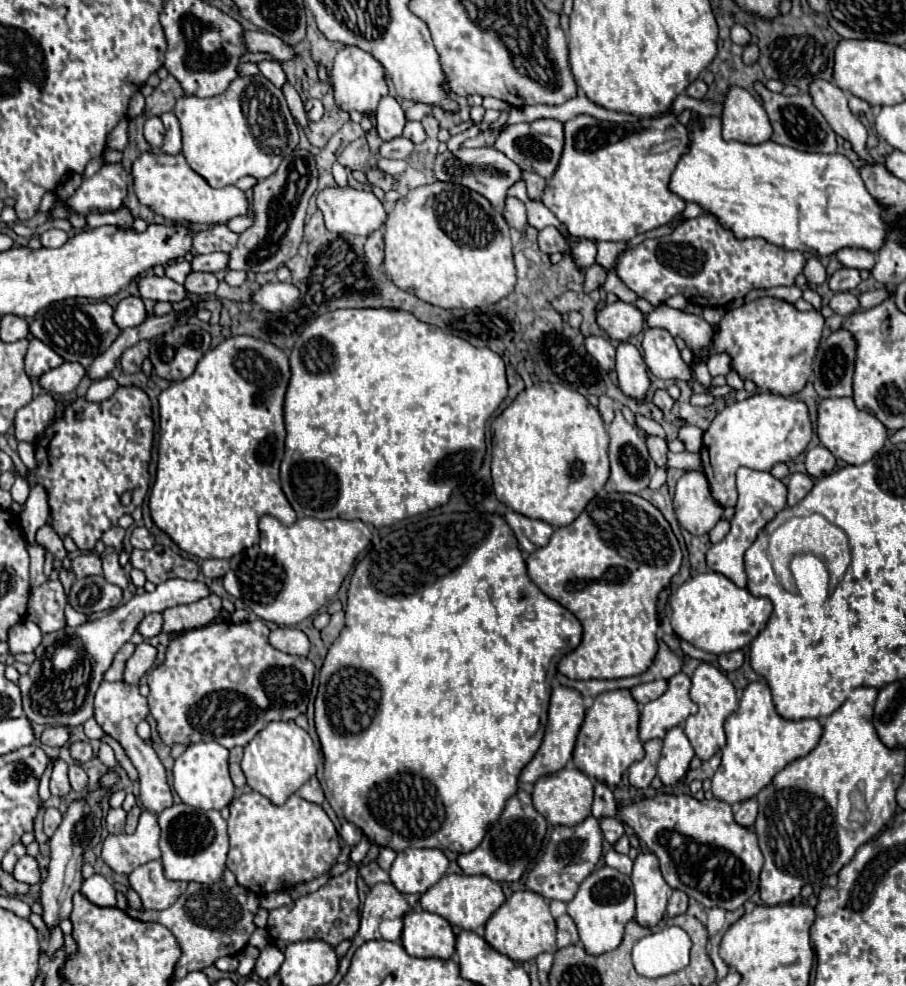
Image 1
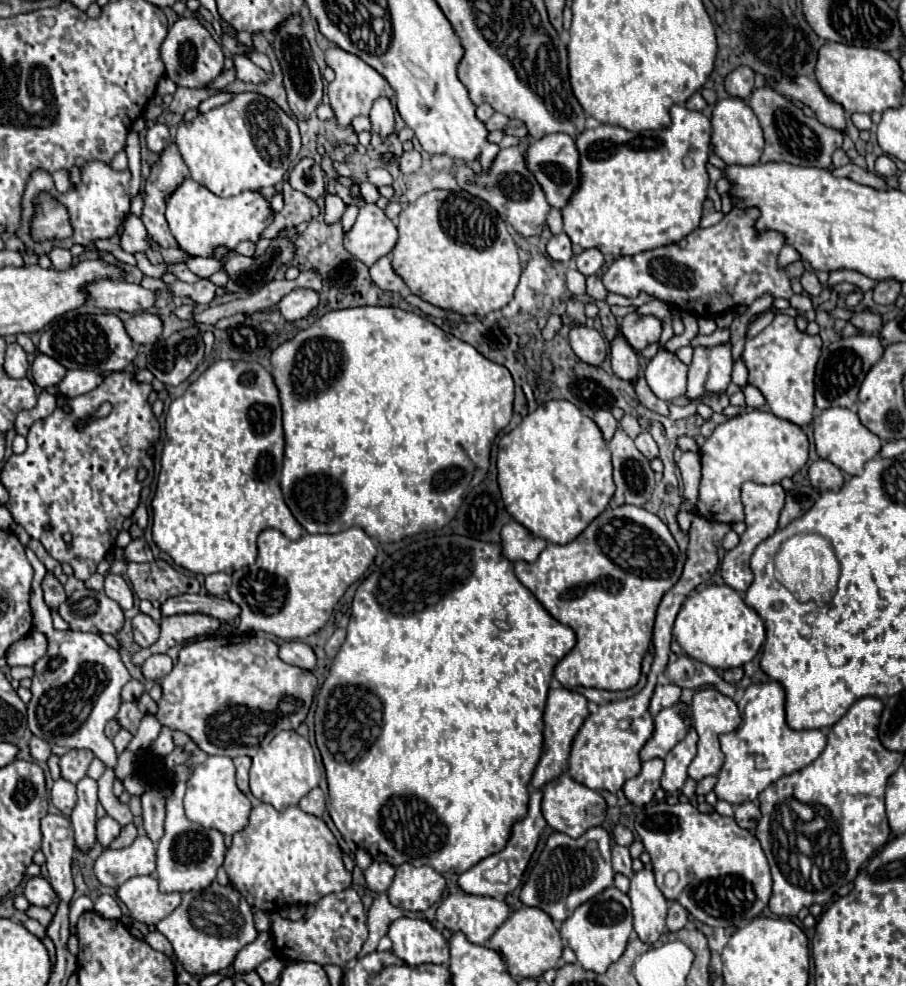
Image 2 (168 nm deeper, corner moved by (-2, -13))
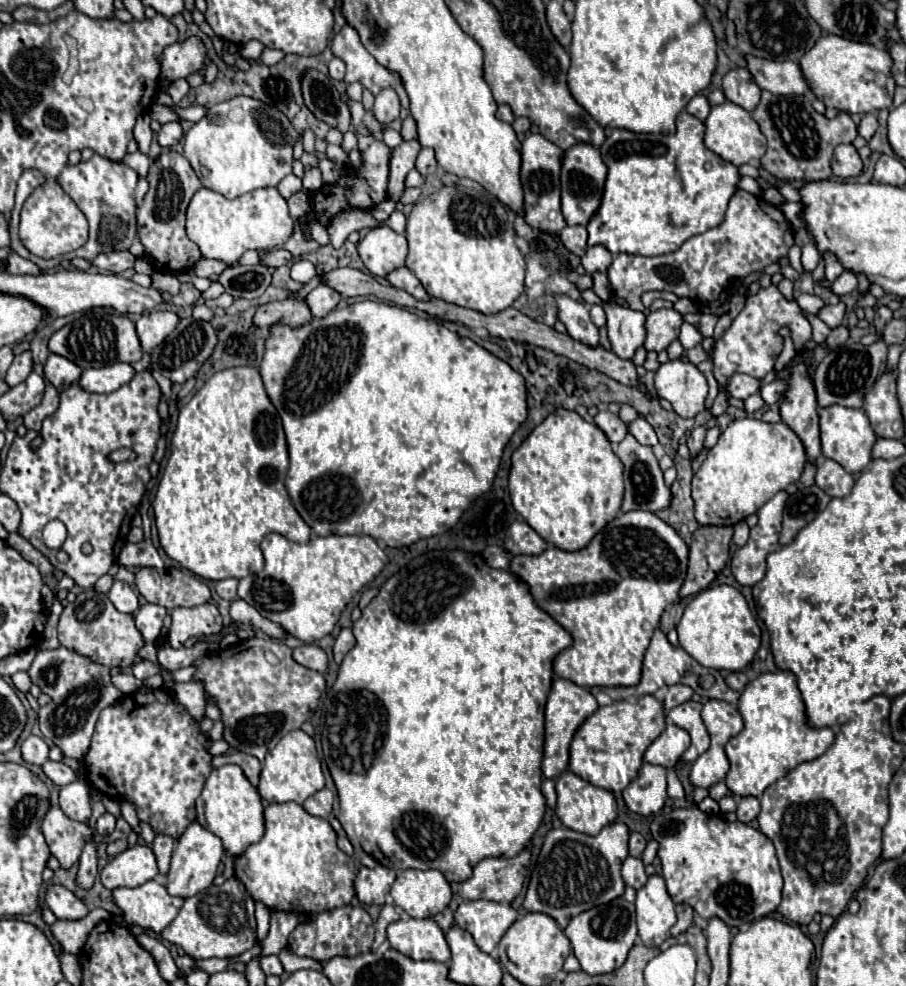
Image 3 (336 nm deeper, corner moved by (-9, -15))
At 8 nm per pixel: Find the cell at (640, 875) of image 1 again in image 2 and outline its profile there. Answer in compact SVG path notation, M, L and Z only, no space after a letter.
M642 868L630 880L628 896L632 900L634 930L642 942L654 944L666 926L666 898L654 882L654 872Z

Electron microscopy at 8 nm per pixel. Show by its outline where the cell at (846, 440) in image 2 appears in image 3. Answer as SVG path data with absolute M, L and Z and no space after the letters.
M831 404L829 408L819 408L819 426L821 426L823 456L839 462L849 474L861 472L871 462L871 448L875 444L875 434L863 410L845 408L839 404Z

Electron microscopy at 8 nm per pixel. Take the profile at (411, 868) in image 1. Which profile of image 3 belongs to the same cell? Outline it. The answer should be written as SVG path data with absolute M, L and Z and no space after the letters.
M401 870L391 886L395 906L413 918L433 918L451 902L451 886L439 870Z

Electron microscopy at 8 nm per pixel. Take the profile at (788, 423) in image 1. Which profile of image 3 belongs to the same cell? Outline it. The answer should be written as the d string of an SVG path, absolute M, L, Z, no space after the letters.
M755 418L733 420L693 476L697 522L701 526L735 526L749 514L755 514L765 500L797 482L805 462L805 448L787 424L769 424Z

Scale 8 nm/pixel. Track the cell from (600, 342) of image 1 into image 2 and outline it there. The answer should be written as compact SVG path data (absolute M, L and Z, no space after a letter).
M582 326L570 330L570 346L574 354L590 366L602 366L602 362L608 356L608 344L602 338L602 334L596 332L594 328Z

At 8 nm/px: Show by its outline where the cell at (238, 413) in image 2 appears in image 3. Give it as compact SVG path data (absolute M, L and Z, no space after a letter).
M239 366L211 376L179 412L171 440L171 456L153 500L159 544L165 554L199 578L225 580L245 578L263 570L264 557L259 544L265 534L277 532L291 542L309 542L311 528L293 508L283 484L287 468L289 454L285 432L263 388L259 370Z

